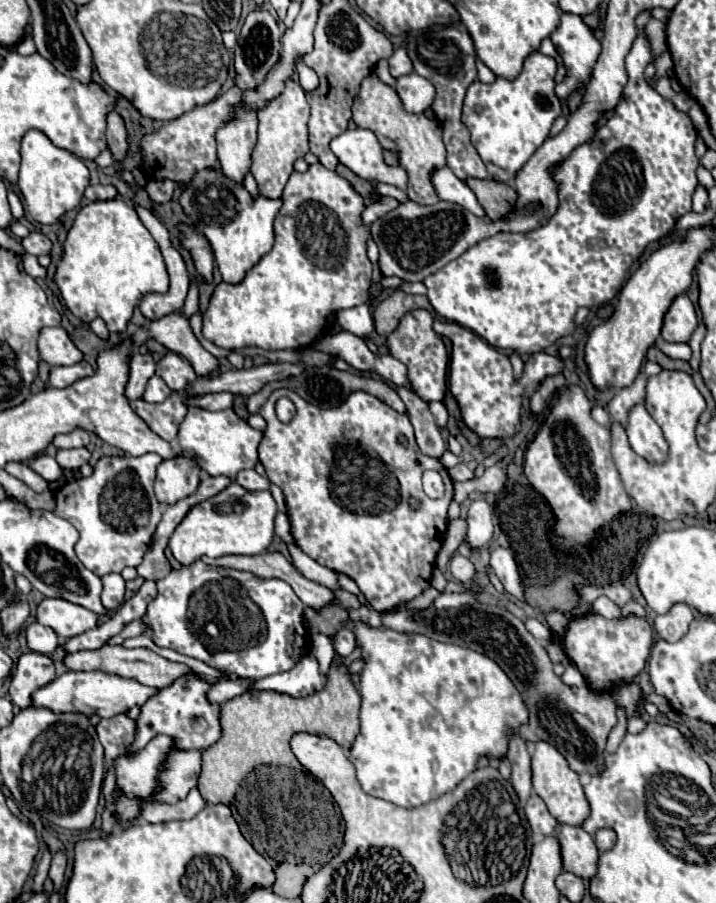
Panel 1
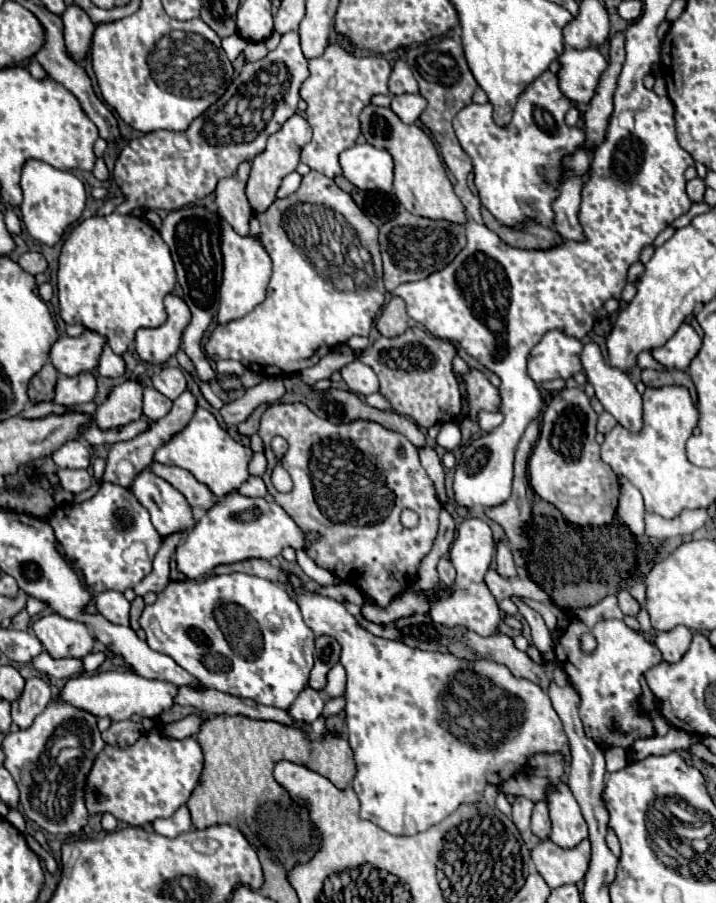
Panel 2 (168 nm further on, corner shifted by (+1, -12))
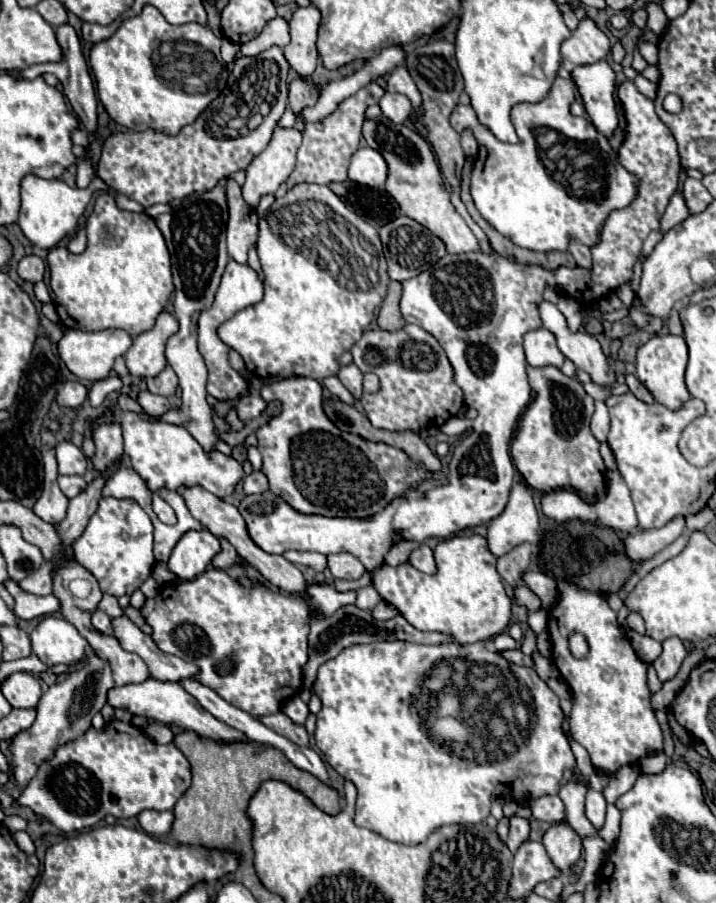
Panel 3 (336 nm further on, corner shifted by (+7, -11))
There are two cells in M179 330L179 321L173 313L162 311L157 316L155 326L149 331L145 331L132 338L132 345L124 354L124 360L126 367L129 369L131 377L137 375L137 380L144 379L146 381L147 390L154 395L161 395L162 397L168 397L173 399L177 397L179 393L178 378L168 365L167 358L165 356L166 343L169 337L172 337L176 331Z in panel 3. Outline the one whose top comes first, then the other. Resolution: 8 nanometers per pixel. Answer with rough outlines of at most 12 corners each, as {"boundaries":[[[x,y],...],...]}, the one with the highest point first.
{"boundaries":[[[162,311],[152,329],[132,338],[124,354],[131,377],[159,375],[166,343],[178,330]],[[170,365],[156,377],[146,377],[147,390],[173,399],[179,393],[178,378]]]}

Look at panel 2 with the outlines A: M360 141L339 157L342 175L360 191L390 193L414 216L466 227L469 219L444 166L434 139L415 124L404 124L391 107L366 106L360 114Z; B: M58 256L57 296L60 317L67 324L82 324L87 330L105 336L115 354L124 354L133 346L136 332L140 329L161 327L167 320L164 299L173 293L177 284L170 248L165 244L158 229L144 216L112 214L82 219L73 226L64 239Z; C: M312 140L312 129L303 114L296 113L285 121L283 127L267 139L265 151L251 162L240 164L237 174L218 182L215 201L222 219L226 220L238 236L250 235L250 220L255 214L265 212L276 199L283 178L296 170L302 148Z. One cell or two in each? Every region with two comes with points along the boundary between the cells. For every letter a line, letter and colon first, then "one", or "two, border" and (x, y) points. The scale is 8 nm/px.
A: two, border (362, 141), (384, 149), (392, 158), (393, 176), (391, 193)
B: one
C: two, border (250, 162), (249, 175), (245, 184), (245, 195), (255, 213)

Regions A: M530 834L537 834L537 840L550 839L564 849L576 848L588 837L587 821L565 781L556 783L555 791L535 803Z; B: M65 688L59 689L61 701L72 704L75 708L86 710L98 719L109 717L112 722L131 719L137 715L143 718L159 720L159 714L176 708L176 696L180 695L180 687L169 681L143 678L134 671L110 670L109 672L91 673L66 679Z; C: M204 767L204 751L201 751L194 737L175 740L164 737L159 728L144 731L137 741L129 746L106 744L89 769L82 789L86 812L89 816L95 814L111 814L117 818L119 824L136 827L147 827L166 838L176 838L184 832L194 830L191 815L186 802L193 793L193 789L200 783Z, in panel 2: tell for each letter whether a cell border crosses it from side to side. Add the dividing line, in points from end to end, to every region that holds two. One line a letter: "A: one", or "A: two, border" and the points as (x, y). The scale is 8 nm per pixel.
A: two, border (546, 799), (551, 822), (548, 838)
B: one
C: two, border (185, 805), (181, 805), (168, 816), (157, 818), (150, 825)

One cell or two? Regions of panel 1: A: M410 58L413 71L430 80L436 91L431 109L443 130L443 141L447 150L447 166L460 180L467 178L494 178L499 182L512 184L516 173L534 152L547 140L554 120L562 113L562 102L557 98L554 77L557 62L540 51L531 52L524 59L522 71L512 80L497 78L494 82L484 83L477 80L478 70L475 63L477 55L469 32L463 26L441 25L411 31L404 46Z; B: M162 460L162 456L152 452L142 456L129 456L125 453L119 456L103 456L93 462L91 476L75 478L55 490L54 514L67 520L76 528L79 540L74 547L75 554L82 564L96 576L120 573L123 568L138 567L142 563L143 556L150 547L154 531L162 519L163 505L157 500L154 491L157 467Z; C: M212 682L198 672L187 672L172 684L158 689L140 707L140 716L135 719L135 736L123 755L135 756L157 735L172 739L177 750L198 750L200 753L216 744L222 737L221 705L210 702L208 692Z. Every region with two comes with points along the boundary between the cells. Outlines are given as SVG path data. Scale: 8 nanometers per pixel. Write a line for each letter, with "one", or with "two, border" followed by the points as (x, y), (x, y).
A: two, border (476, 80), (467, 88), (463, 97), (460, 120), (468, 130), (471, 144), (489, 176)
B: one
C: one

